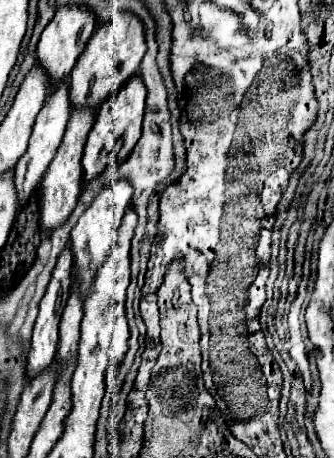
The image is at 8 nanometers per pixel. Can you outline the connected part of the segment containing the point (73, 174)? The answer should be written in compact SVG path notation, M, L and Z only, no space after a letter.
M76 108L70 114L66 127L64 140L42 180L42 196L40 196L40 228L42 232L50 234L54 228L60 228L70 212L76 206L76 200L82 192L82 152L87 141L87 136L94 124L94 112L90 112L88 108Z

